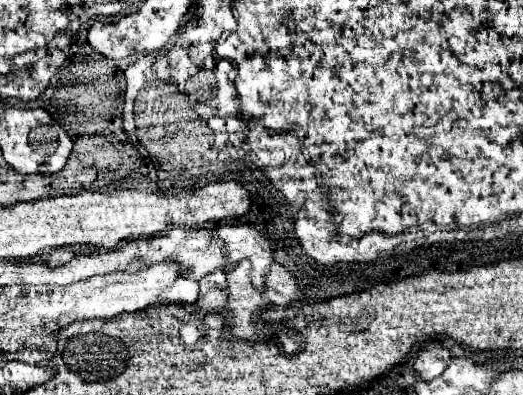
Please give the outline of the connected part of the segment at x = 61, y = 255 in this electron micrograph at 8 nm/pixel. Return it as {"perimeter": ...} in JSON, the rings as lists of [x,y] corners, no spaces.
{"perimeter":[[[58,247],[58,249],[54,249],[50,253],[50,257],[48,257],[46,263],[50,267],[56,267],[56,265],[62,265],[62,263],[68,263],[72,257],[74,257],[74,253],[70,251],[70,247]]]}

